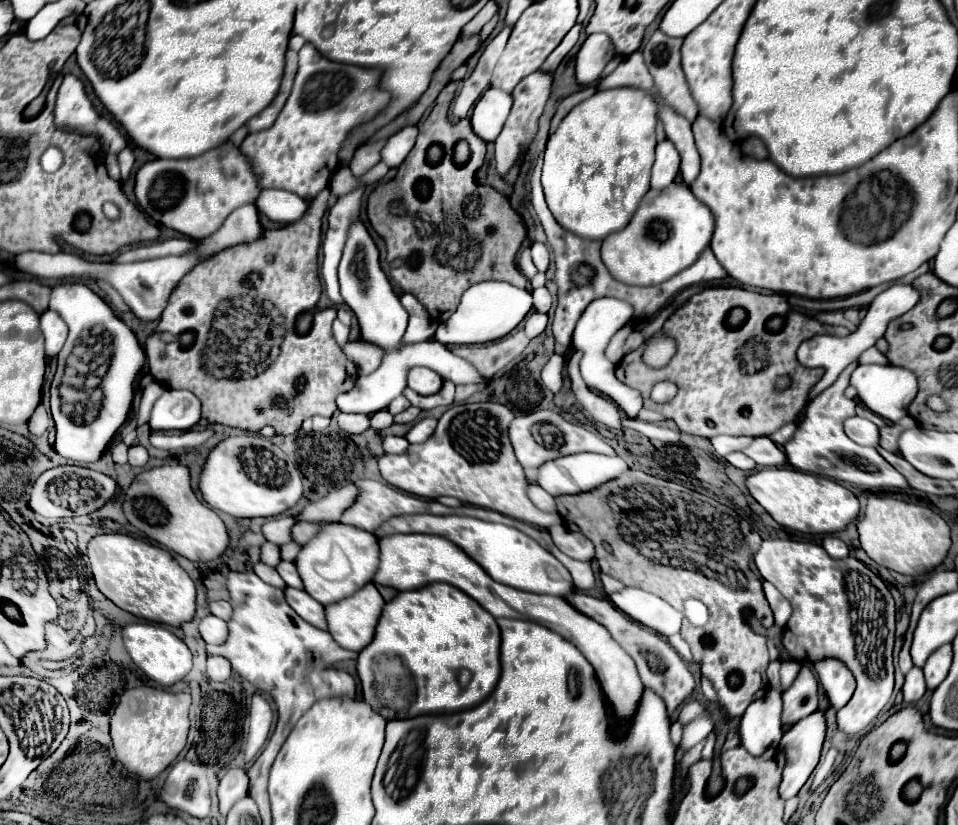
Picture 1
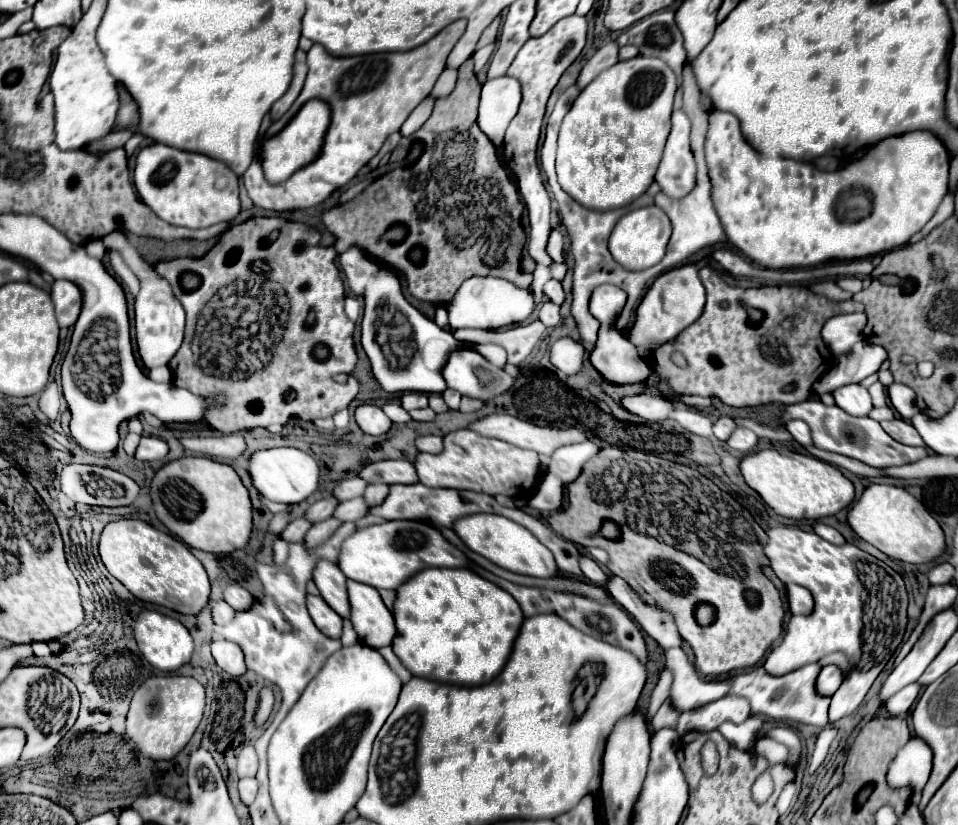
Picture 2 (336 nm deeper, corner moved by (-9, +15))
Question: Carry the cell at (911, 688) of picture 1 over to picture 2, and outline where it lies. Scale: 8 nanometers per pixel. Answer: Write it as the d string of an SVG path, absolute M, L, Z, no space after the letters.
M910 683L908 687L900 689L894 697L890 697L890 699L884 703L884 709L886 709L888 715L892 715L892 717L898 717L898 715L908 713L908 709L912 707L912 703L914 703L916 697L918 697L918 691L920 691L920 685L918 685L918 683Z

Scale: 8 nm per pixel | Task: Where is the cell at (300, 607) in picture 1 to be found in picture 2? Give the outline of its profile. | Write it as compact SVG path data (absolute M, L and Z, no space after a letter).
M308 595L306 601L308 601L308 613L316 623L318 631L322 631L330 639L338 639L342 635L342 617L338 617L336 611L332 611L322 597Z

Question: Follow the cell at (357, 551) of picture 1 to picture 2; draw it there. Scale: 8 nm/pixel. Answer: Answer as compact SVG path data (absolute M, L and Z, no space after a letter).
M320 561L314 569L314 583L320 589L322 599L342 617L350 617L350 603L348 603L348 593L346 593L346 577L340 571L338 565Z

